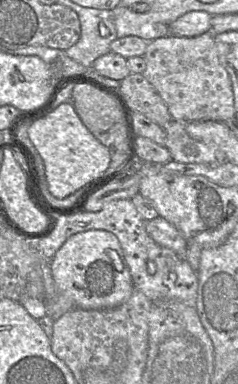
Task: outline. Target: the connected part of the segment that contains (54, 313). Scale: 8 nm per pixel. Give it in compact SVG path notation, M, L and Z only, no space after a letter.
M89 230L70 236L49 261L57 295L53 299L29 298L20 302L36 320L49 316L54 321L73 309L101 310L117 307L132 295L134 285L118 238L105 230Z

